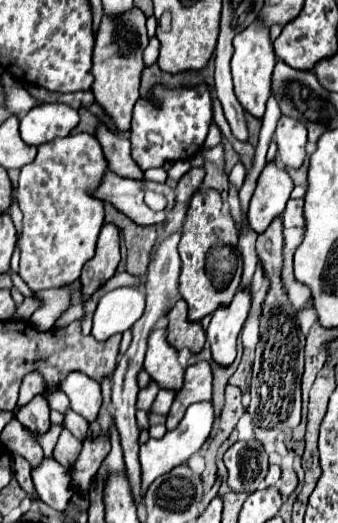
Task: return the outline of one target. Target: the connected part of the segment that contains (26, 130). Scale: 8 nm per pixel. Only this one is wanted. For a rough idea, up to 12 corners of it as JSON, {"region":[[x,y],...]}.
{"region":[[41,103],[21,117],[19,133],[39,147],[67,137],[79,115],[63,103]]}

